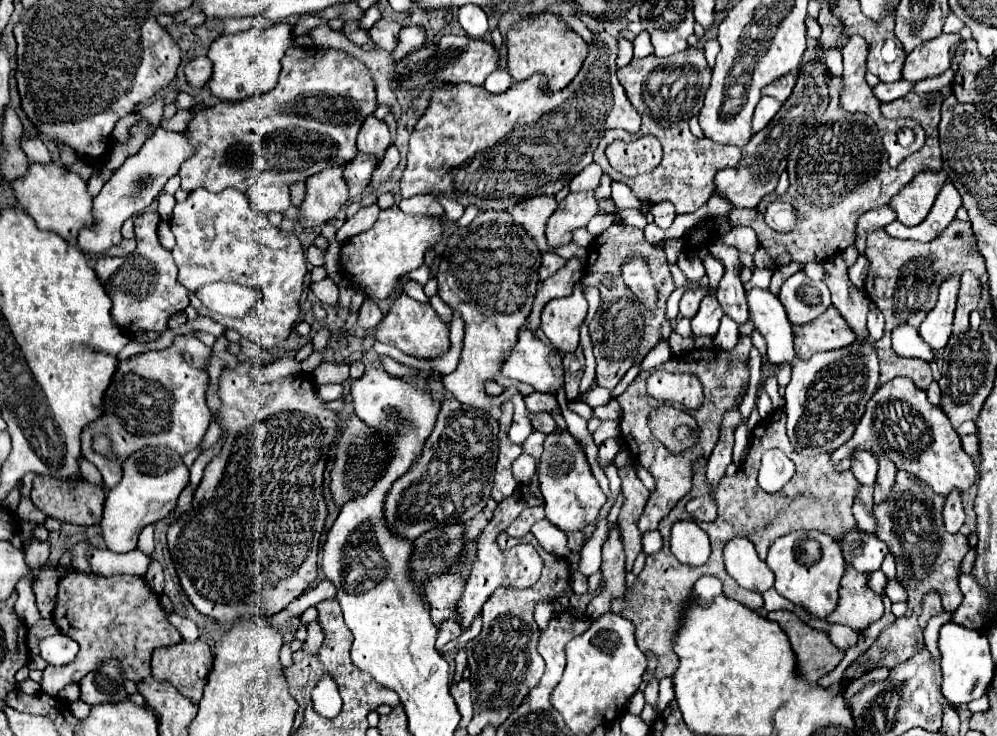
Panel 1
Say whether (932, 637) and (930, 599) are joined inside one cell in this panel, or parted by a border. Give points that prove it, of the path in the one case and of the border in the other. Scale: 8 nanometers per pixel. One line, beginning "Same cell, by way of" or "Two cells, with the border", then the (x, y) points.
Two cells, with the border (925, 630), (927, 628), (928, 621), (933, 616), (943, 614), (947, 610)

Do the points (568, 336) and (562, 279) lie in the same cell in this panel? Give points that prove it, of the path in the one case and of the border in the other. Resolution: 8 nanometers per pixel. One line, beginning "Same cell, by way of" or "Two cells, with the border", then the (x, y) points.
Two cells, with the border (540, 327), (540, 313), (543, 311), (543, 308), (551, 300), (554, 300), (555, 298), (571, 296), (573, 290), (575, 289), (575, 286), (579, 284)

